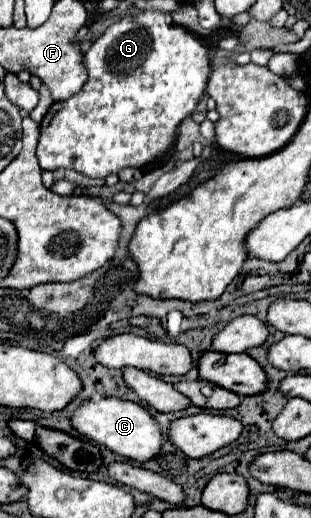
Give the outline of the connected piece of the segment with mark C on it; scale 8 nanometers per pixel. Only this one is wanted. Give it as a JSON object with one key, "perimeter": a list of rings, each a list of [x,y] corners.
{"perimeter":[[[104,396],[100,402],[94,398],[84,400],[84,404],[80,404],[70,416],[70,424],[74,430],[78,430],[94,444],[102,444],[114,454],[134,462],[146,462],[154,458],[162,446],[160,428],[154,422],[154,418],[148,414],[148,410],[136,402],[128,402],[112,396]]]}

